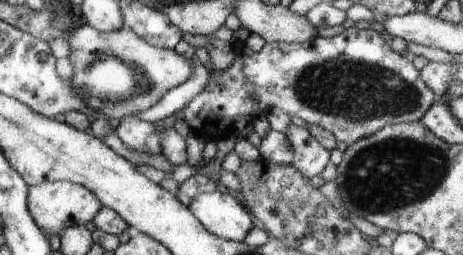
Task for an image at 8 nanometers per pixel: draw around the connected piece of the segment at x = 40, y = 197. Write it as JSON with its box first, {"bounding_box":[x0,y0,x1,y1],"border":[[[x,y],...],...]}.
{"bounding_box":[28,181,103,235],"border":[[[44,181],[28,188],[28,210],[37,227],[52,235],[60,235],[68,227],[92,222],[103,206],[86,187],[68,181]]]}

